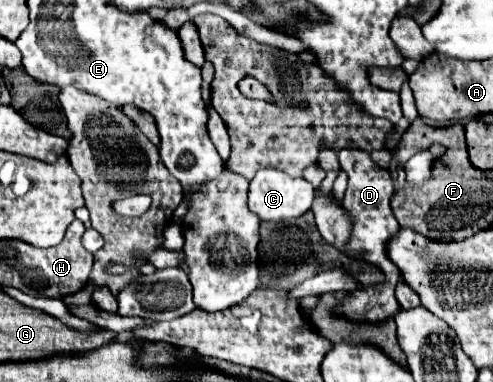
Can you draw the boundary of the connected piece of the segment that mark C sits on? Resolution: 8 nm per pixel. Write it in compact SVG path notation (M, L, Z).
M260 169L250 181L248 207L260 221L290 221L310 211L314 201L314 187L304 177L290 177L276 169Z

